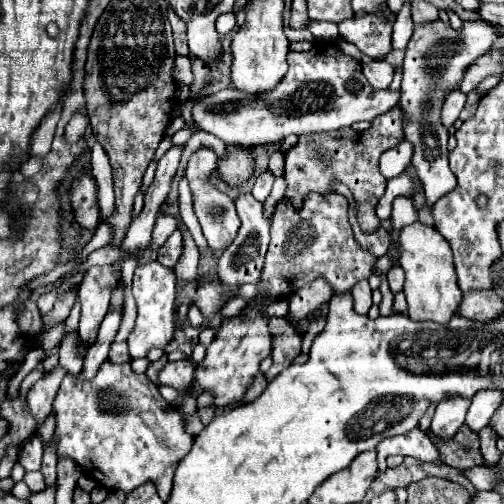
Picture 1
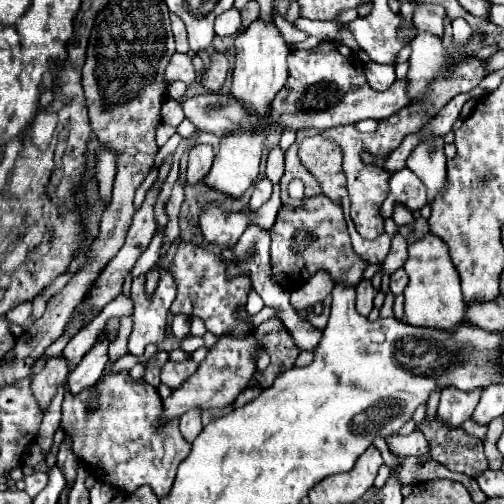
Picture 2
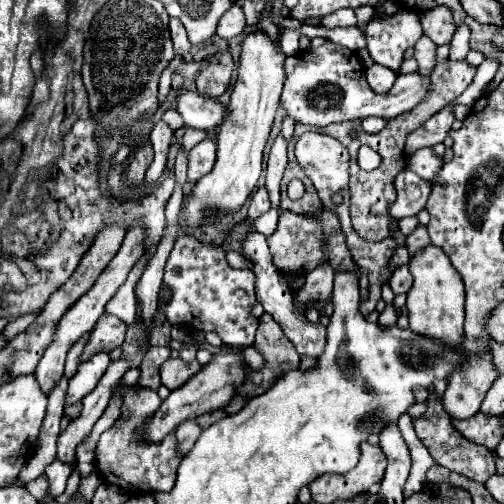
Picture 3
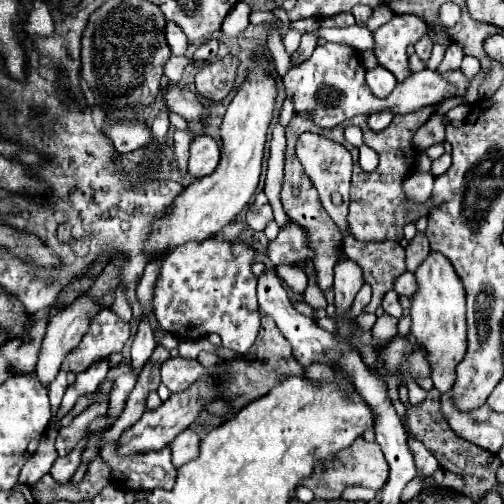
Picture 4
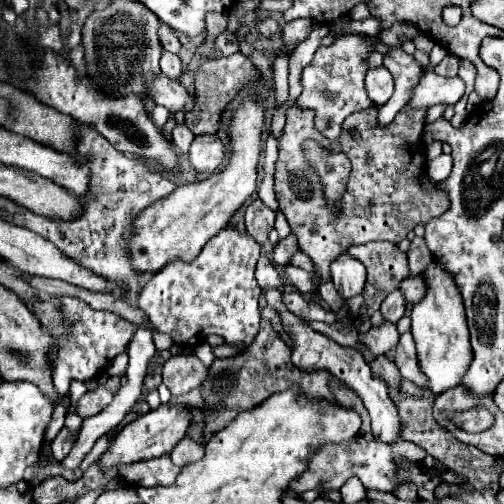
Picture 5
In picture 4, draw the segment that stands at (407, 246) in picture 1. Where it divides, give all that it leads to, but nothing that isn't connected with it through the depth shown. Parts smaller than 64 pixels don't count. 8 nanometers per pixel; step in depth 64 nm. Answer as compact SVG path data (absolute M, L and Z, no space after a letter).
M430 252L428 258L416 268L414 272L418 290L414 292L412 306L410 306L410 318L412 328L410 334L432 352L432 364L436 364L436 372L432 372L434 388L444 394L452 388L454 380L454 368L464 358L466 348L466 298L464 298L464 286L460 284L460 278L456 276L456 270L452 264L440 254Z

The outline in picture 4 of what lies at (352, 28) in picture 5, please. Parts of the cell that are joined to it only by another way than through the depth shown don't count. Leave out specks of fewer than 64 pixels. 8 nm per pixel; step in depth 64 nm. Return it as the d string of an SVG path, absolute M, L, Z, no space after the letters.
M380 4L380 6L374 10L374 14L372 14L372 18L368 20L366 26L368 26L370 30L376 30L376 28L380 28L380 24L386 24L392 16L394 16L394 12L392 12L388 6Z

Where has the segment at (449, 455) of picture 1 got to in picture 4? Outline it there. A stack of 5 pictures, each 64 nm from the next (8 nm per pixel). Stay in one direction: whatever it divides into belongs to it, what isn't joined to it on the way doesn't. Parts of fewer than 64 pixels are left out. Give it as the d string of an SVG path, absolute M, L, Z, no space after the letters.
M432 388L428 392L428 398L420 406L414 406L406 412L406 428L408 428L408 432L412 432L414 438L418 438L434 454L434 458L440 462L440 468L460 474L464 478L466 490L462 494L466 494L474 500L480 500L480 496L484 492L488 492L496 486L496 470L500 466L500 458L480 446L456 436L456 432L450 428L446 416L440 410L440 392L436 388Z

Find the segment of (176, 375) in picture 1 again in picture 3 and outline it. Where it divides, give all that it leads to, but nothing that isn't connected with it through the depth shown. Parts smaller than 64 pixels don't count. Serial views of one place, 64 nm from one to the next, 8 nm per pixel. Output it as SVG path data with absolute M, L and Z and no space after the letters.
M170 358L160 366L160 376L162 376L162 384L170 390L180 388L190 376L194 376L202 366L194 360L194 362L184 362L180 358Z

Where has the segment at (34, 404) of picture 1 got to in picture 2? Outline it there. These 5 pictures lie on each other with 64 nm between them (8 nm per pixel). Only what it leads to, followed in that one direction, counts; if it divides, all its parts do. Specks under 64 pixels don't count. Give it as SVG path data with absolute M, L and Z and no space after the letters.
M62 354L48 358L44 370L32 378L32 392L42 412L46 412L56 390L60 388L62 382L66 382L66 378L68 378L68 364Z

